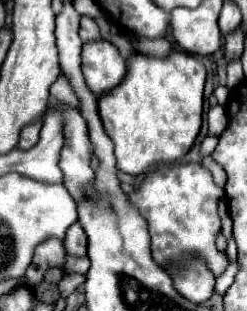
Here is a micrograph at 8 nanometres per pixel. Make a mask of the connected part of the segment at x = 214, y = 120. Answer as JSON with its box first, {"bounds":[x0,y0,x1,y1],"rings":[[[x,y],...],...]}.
{"bounds":[207,105,229,135],"rings":[[[215,105],[210,108],[207,116],[208,135],[220,135],[229,124],[229,116],[226,108],[222,105]]]}

